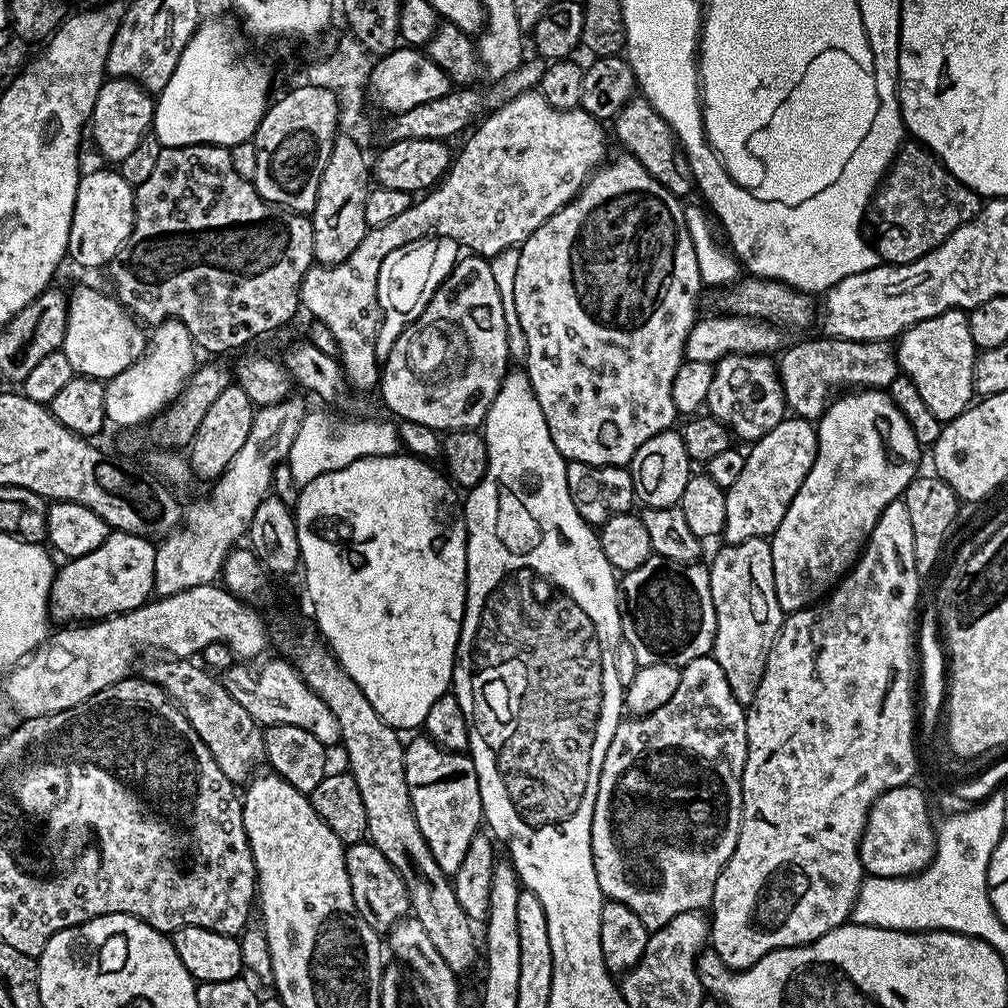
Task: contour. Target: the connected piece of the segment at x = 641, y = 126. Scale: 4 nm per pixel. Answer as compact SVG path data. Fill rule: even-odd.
M637 94L630 102L626 102L626 106L622 106L622 110L616 115L614 127L616 127L616 140L624 147L621 149L627 155L638 158L638 162L646 166L654 182L662 182L662 186L666 186L666 190L670 190L670 194L675 196L688 198L688 195L693 195L694 185L690 166L676 142L676 135L672 133L662 114L658 114L658 110L650 106L645 96Z

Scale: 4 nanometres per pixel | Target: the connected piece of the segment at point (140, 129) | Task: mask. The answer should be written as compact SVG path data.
M105 79L94 102L90 121L90 140L92 136L97 150L109 160L105 160L109 165L119 166L122 158L127 158L138 147L138 142L142 142L145 136L149 135L152 115L155 113L156 100L135 80Z

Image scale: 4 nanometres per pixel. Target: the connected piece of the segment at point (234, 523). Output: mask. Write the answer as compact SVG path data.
M295 398L283 400L274 406L266 406L253 415L246 443L242 445L242 450L238 450L238 454L234 454L234 462L230 462L228 469L211 485L212 497L209 500L200 500L189 508L187 505L182 516L182 527L167 533L163 537L164 541L156 544L154 592L157 597L173 596L194 586L213 583L223 573L224 559L245 539L250 522L254 518L254 510L258 510L260 503L272 492L272 474L276 466L287 461L288 451L290 446L294 446L294 438L298 438L298 430L305 415L306 407L304 408L302 401Z

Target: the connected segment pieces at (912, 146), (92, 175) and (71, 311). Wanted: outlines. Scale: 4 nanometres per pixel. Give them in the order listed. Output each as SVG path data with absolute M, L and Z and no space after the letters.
M904 142L901 143L900 150L896 157L892 160L892 164L888 167L888 171L884 174L884 179L879 188L876 190L876 195L872 198L870 205L871 215L876 215L872 220L872 232L876 235L874 239L874 247L876 253L880 256L881 261L885 264L909 264L918 258L922 258L927 252L932 252L939 244L946 242L946 238L950 238L950 234L954 234L954 230L958 230L962 226L966 226L980 212L982 207L982 198L974 190L970 190L970 186L966 186L962 182L958 182L958 178L954 178L954 174L950 174L950 170L946 170L946 166L937 158L932 151L919 142Z
M108 166L103 167L97 172L85 171L81 175L78 194L74 198L68 256L76 259L84 268L111 265L126 238L130 238L132 223L136 217L136 194L133 185L128 184L119 171Z
M76 288L68 296L68 321L62 351L70 360L75 375L107 382L144 355L146 332L143 330L141 321L115 295L108 293L107 296L96 288Z

